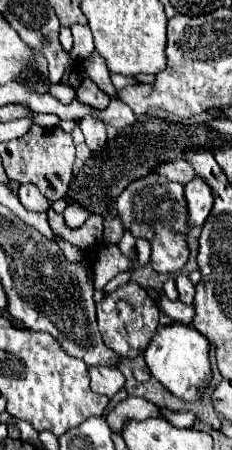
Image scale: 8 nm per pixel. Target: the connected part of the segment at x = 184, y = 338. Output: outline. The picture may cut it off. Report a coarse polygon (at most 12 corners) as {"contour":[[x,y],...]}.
{"contour":[[159,326],[145,360],[177,398],[199,402],[211,376],[209,340]]}

